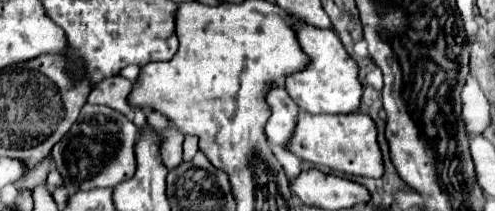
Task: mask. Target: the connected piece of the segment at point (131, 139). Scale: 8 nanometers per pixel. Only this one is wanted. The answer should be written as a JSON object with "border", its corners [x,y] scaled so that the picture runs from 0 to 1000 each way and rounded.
{"border":[[[168,498],[160,564],[147,583],[143,621],[107,697],[103,744],[127,867],[164,905],[192,886],[236,886],[240,867],[273,829],[273,668],[281,611],[269,573],[248,555],[240,526],[212,498]]]}

